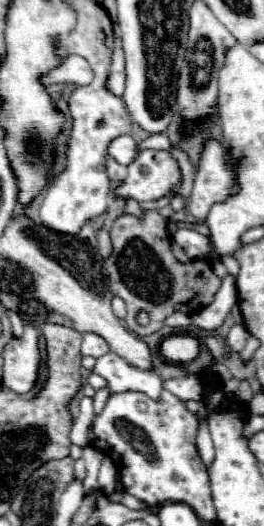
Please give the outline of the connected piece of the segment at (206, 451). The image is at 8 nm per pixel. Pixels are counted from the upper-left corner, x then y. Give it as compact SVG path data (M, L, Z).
M200 423L198 439L196 439L196 447L198 447L198 453L202 455L202 461L204 461L206 465L210 465L212 459L214 459L214 445L212 445L210 433L206 431L206 423Z

